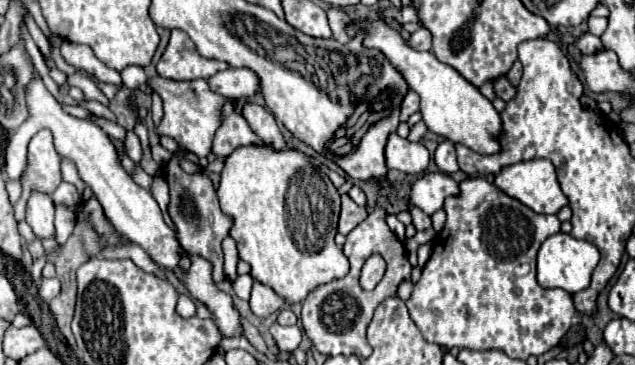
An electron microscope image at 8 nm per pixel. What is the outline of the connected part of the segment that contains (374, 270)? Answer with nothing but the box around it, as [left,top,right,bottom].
[360,254,386,290]

